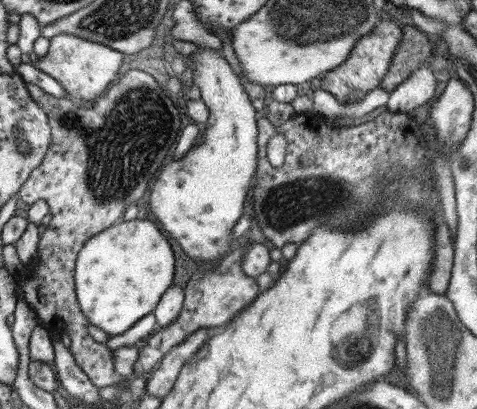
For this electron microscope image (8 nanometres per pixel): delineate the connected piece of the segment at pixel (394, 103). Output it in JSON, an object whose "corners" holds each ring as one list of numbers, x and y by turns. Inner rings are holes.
{"corners":[[429,61,417,65,411,75,399,83,390,93,386,108,389,111,406,113,429,100,433,100,435,77]]}

